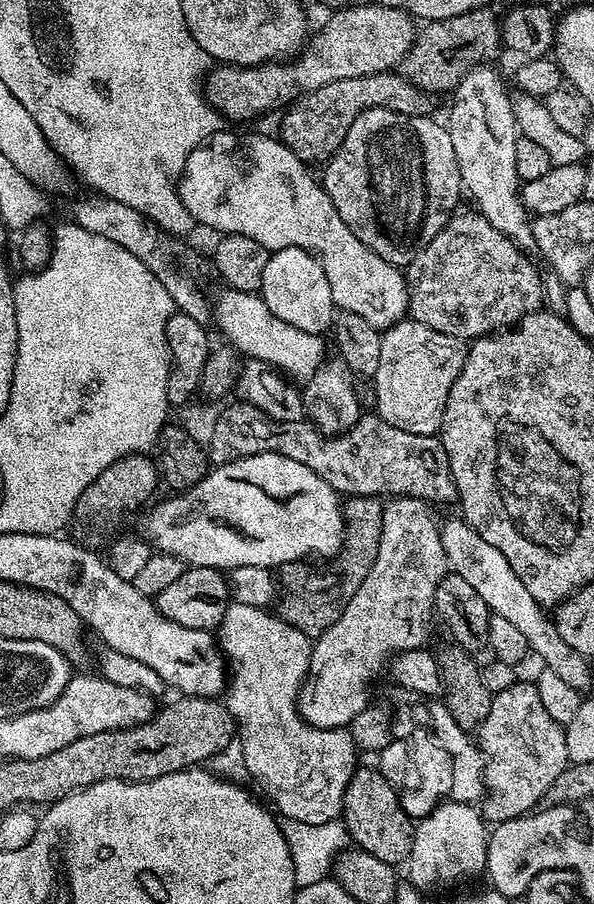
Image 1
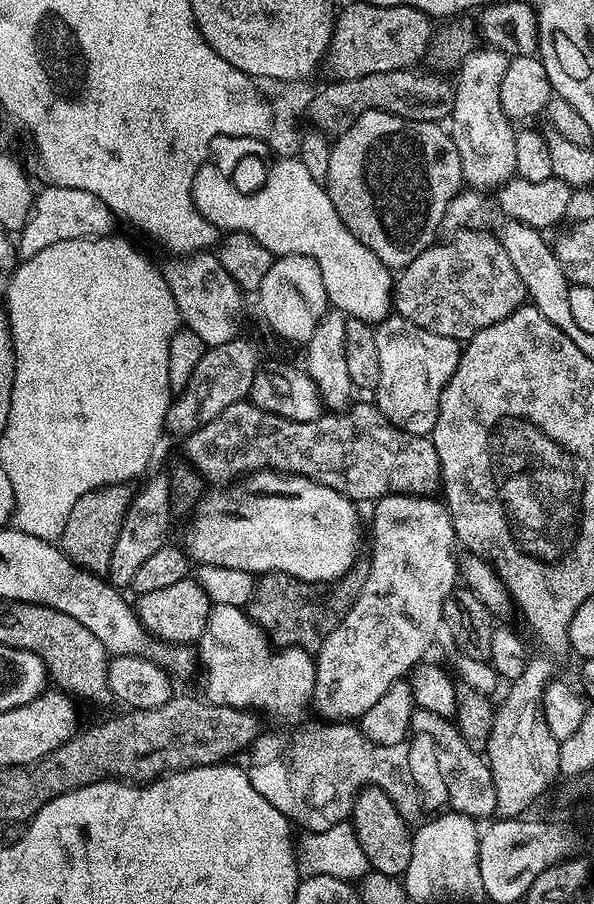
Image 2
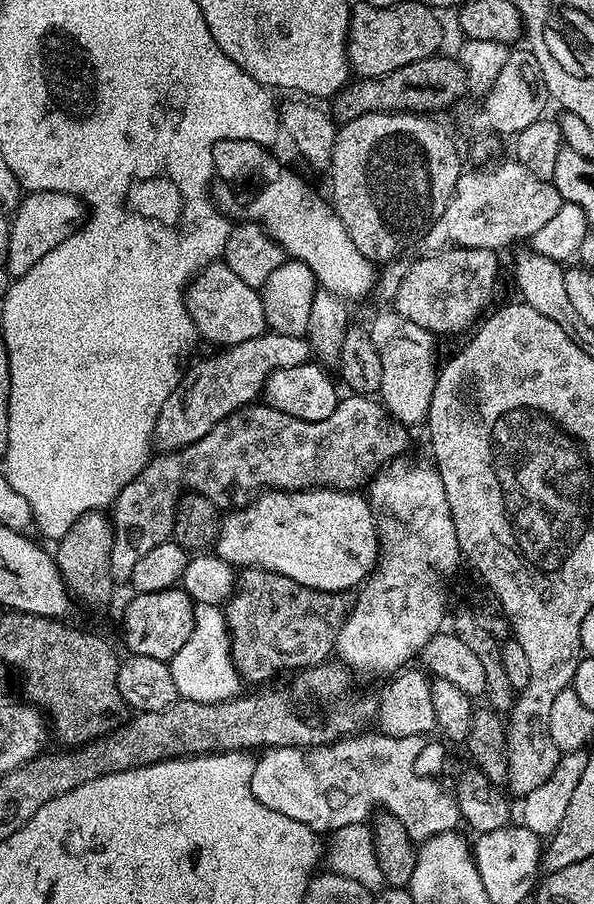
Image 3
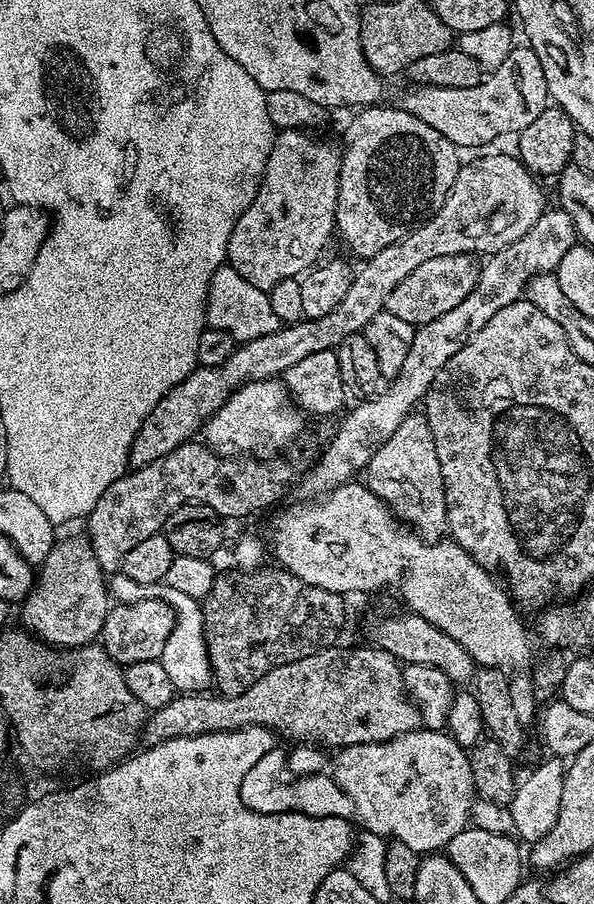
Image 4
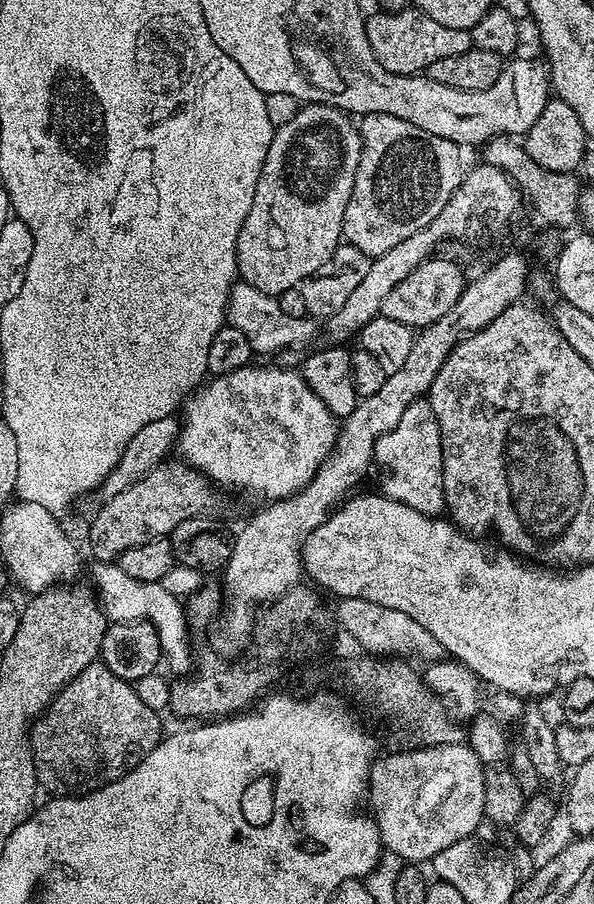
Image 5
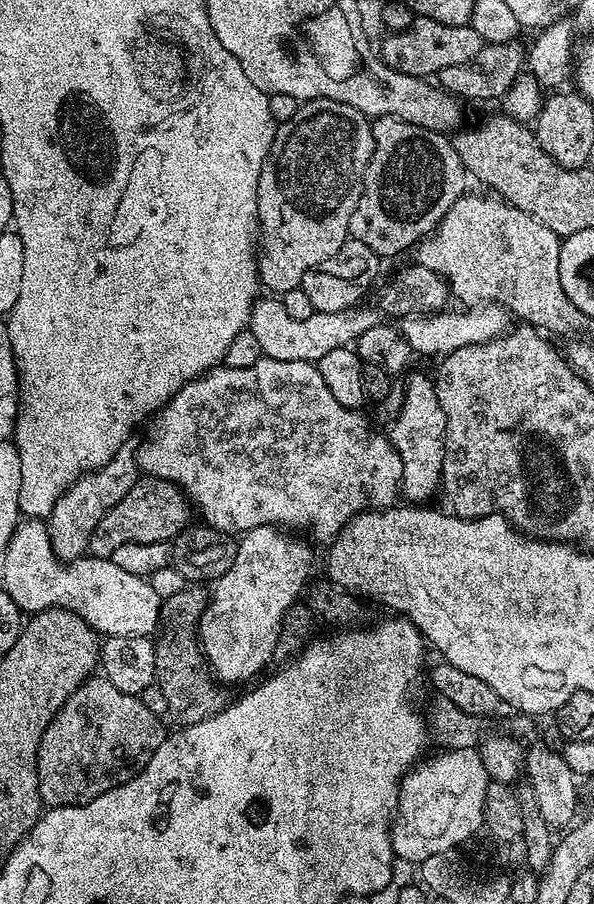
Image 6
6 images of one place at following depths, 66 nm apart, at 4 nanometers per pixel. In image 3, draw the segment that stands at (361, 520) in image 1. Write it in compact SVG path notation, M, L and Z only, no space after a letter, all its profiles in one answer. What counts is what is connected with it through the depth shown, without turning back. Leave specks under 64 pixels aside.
M265 568L243 569L222 608L228 625L232 663L241 681L268 682L272 672L283 668L303 670L325 663L333 655L340 628L349 614L348 598L342 592L316 592Z

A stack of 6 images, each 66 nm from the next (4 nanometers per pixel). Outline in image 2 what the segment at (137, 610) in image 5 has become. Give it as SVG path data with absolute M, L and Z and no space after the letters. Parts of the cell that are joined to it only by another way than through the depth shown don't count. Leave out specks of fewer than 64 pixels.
M221 604L213 607L212 613L208 615L206 630L199 638L198 664L202 672L204 668L204 692L202 692L202 696L208 703L251 710L257 714L263 714L265 717L267 717L266 715L294 715L303 704L306 704L305 698L311 697L316 681L316 661L309 649L280 648L273 650L264 629L259 628L248 617L244 608L222 606Z

